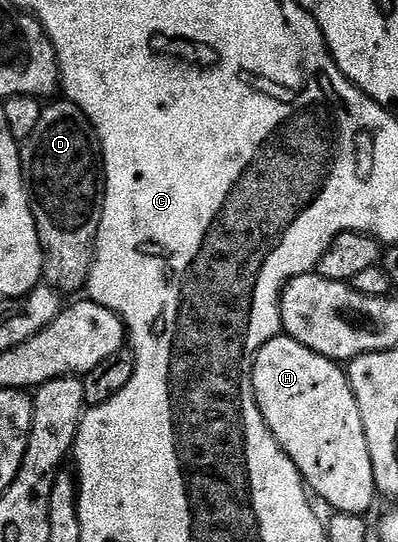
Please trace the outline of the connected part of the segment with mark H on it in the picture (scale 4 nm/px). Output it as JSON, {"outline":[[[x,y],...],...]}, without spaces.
{"outline":[[[280,336],[269,340],[256,352],[255,362],[251,366],[251,387],[265,424],[273,432],[277,444],[286,452],[289,460],[293,460],[304,483],[314,493],[316,490],[332,506],[332,511],[366,515],[367,509],[377,502],[373,460],[369,460],[369,444],[365,444],[365,424],[361,424],[361,408],[357,408],[357,400],[353,396],[353,388],[344,367],[305,348],[305,344],[297,340]]]}

